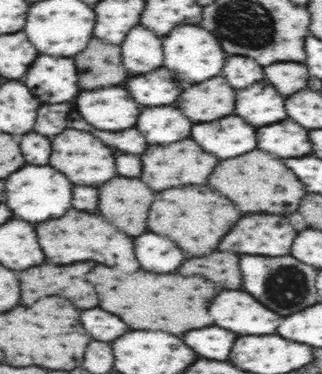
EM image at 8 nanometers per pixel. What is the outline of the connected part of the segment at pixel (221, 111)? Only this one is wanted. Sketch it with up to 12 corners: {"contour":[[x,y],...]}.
{"contour":[[223,77],[191,85],[177,105],[193,123],[233,115]]}

